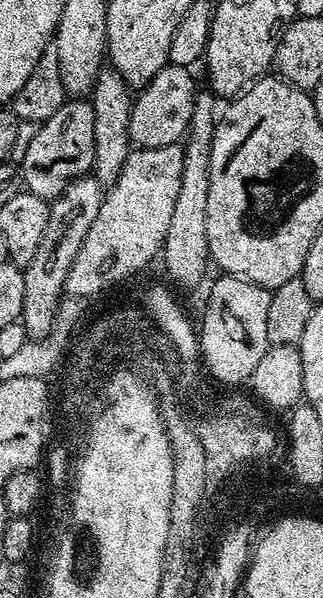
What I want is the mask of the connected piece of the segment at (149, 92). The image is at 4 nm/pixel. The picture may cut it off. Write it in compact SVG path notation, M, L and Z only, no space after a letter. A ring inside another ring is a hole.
M166 65L149 80L149 84L142 87L134 95L131 103L131 119L129 120L129 132L131 141L139 148L161 148L174 142L179 142L186 135L187 125L191 122L193 108L195 107L195 96L197 87L195 87L195 78L191 75L192 71L185 66Z

